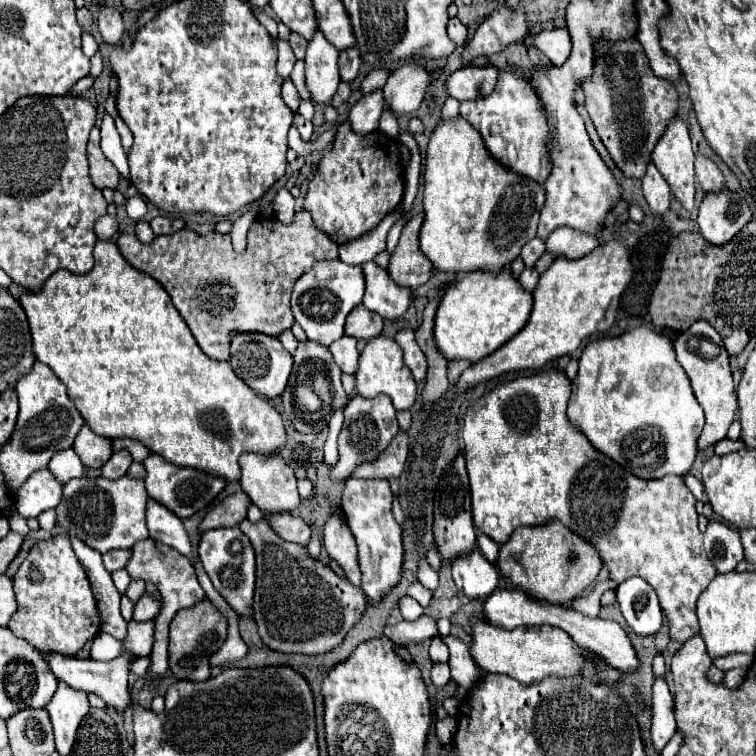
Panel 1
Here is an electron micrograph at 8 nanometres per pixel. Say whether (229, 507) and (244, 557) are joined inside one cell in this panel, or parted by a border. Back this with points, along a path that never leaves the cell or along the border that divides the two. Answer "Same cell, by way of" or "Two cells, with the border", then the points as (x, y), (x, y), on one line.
Two cells, with the border (201, 535), (204, 534), (206, 530), (221, 527), (232, 527), (238, 525)

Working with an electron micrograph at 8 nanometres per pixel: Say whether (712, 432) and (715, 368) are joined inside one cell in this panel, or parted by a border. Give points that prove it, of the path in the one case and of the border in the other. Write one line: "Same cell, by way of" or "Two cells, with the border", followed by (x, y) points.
Same cell, by way of (714, 432), (716, 421)

